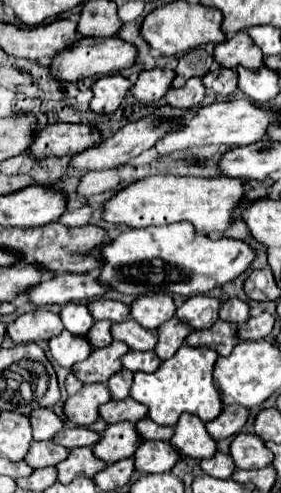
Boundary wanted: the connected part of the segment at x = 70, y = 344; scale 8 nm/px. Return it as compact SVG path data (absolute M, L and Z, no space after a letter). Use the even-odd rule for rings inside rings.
M63 330L59 336L51 338L49 342L49 350L51 356L57 360L59 366L63 368L71 368L75 362L85 360L91 354L91 344L87 344L85 338L81 336L73 336L71 332Z

